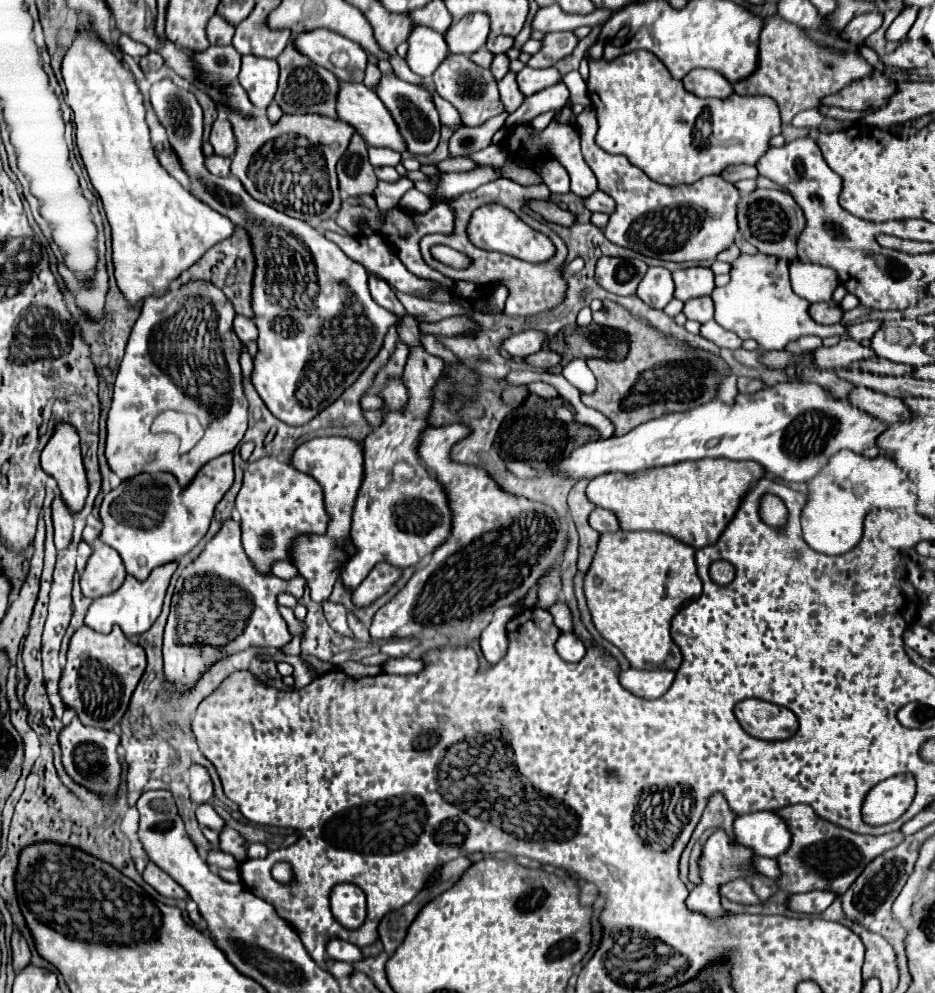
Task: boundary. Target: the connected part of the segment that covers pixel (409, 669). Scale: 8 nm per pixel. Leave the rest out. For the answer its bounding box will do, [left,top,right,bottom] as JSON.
[382,658,422,674]

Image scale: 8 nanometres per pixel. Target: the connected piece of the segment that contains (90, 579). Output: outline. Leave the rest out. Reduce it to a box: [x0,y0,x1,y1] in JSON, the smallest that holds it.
[80,544,126,600]

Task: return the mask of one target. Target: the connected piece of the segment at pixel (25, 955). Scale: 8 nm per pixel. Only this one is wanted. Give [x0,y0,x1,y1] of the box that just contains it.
[12,930,30,974]

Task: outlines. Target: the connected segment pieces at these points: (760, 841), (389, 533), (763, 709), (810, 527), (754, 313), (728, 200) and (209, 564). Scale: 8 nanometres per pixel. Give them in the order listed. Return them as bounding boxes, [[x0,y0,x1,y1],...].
[[734,812,792,858],[340,276,452,592],[736,700,798,740],[802,450,914,554],[712,254,858,370],[576,106,740,262],[164,520,306,684]]

